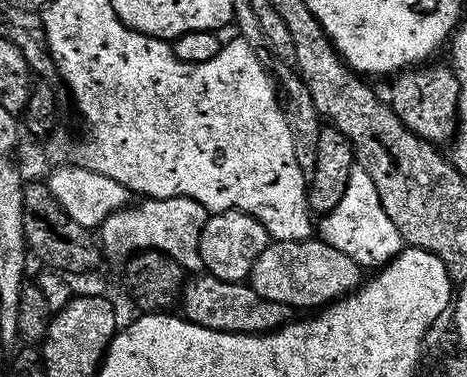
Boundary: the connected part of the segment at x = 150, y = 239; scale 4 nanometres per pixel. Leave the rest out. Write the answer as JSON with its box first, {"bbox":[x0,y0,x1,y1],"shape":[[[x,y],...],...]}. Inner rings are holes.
{"bbox":[100,199,211,273],"shape":[[[146,199],[142,204],[117,211],[100,228],[100,246],[105,258],[129,260],[143,251],[158,251],[190,273],[203,270],[200,237],[211,212],[191,199]]]}

